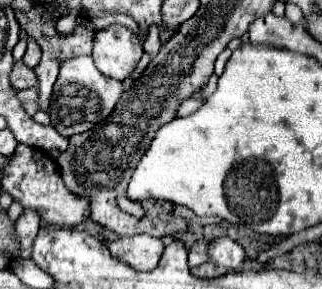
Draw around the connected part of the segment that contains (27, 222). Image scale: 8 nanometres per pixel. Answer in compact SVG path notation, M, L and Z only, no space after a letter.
M26 208L16 221L17 242L21 244L21 258L27 258L27 248L33 248L33 240L39 232L41 220L35 210Z

